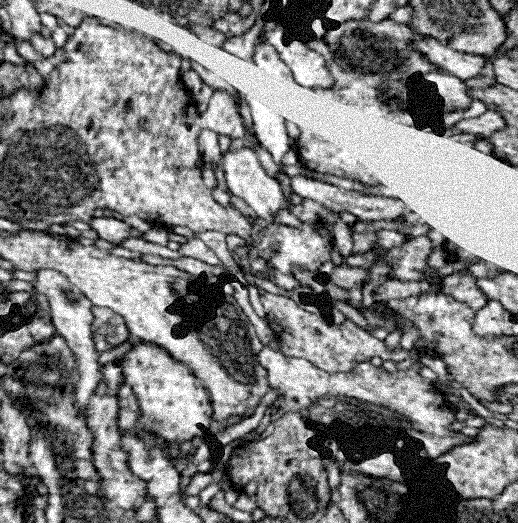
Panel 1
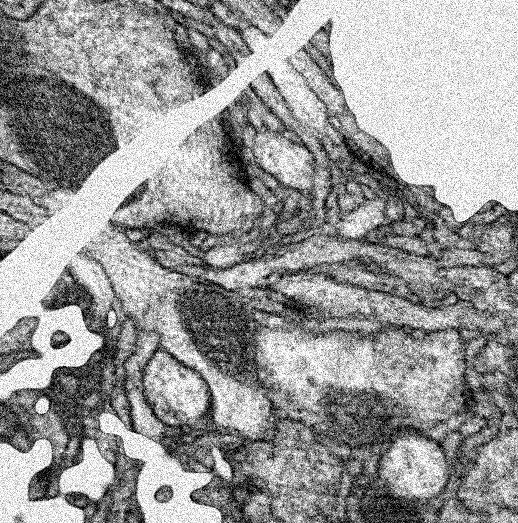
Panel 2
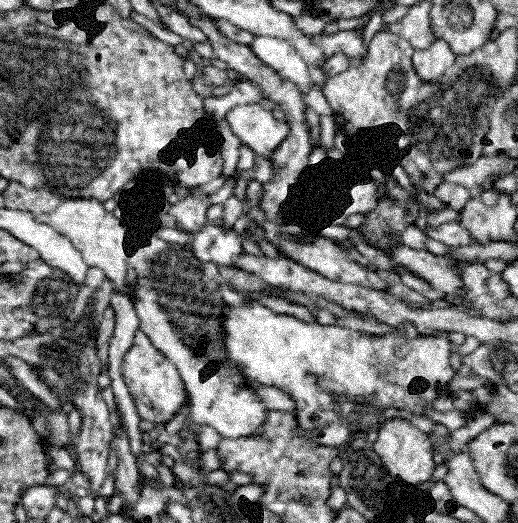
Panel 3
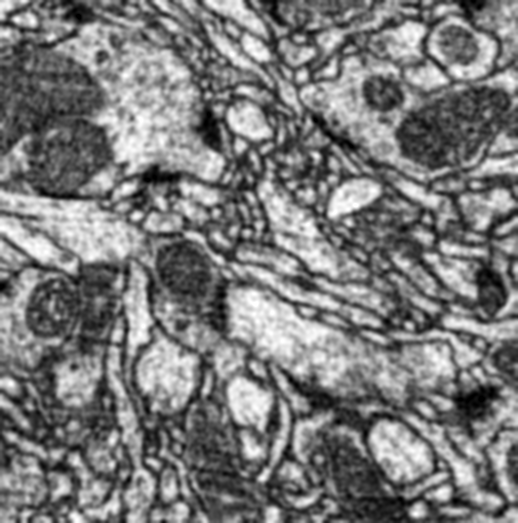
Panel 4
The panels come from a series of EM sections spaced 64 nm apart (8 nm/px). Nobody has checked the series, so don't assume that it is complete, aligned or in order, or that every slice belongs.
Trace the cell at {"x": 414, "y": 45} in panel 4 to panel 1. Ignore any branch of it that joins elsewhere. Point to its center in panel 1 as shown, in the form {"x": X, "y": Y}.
{"x": 464, "y": 66}

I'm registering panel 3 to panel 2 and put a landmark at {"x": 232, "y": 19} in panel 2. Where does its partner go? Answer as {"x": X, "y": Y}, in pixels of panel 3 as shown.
{"x": 245, "y": 37}

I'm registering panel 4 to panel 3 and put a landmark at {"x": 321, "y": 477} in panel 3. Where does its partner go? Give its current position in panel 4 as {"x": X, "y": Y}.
{"x": 308, "y": 481}

